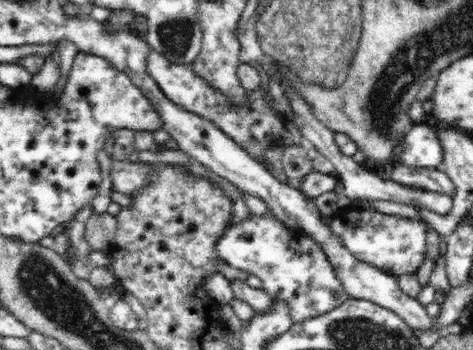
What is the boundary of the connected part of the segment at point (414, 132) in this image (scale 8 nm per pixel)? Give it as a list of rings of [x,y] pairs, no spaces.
[[[415,124],[405,133],[398,164],[407,168],[442,169],[443,149],[441,141],[431,128]]]

